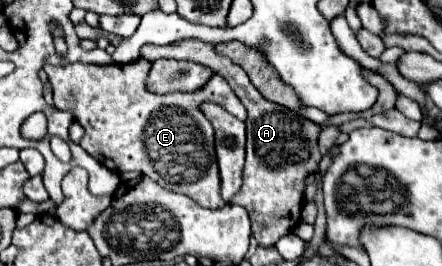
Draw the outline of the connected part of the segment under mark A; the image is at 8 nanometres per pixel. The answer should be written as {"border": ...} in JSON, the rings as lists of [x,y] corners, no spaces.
{"border":[[[180,40],[170,46],[142,46],[140,56],[146,60],[156,58],[176,58],[176,60],[192,60],[204,66],[210,66],[214,72],[224,76],[240,102],[248,110],[246,118],[246,164],[244,164],[244,184],[240,192],[232,198],[232,204],[238,204],[248,210],[252,220],[252,236],[256,242],[264,248],[270,248],[276,244],[278,238],[292,232],[300,222],[300,212],[304,206],[304,190],[306,190],[306,178],[310,174],[318,172],[318,162],[322,158],[318,150],[318,136],[322,132],[322,126],[296,116],[292,118],[290,108],[282,108],[280,104],[270,104],[262,98],[262,94],[256,92],[256,88],[250,84],[246,72],[226,60],[224,56],[218,56],[214,48],[200,40]]]}

